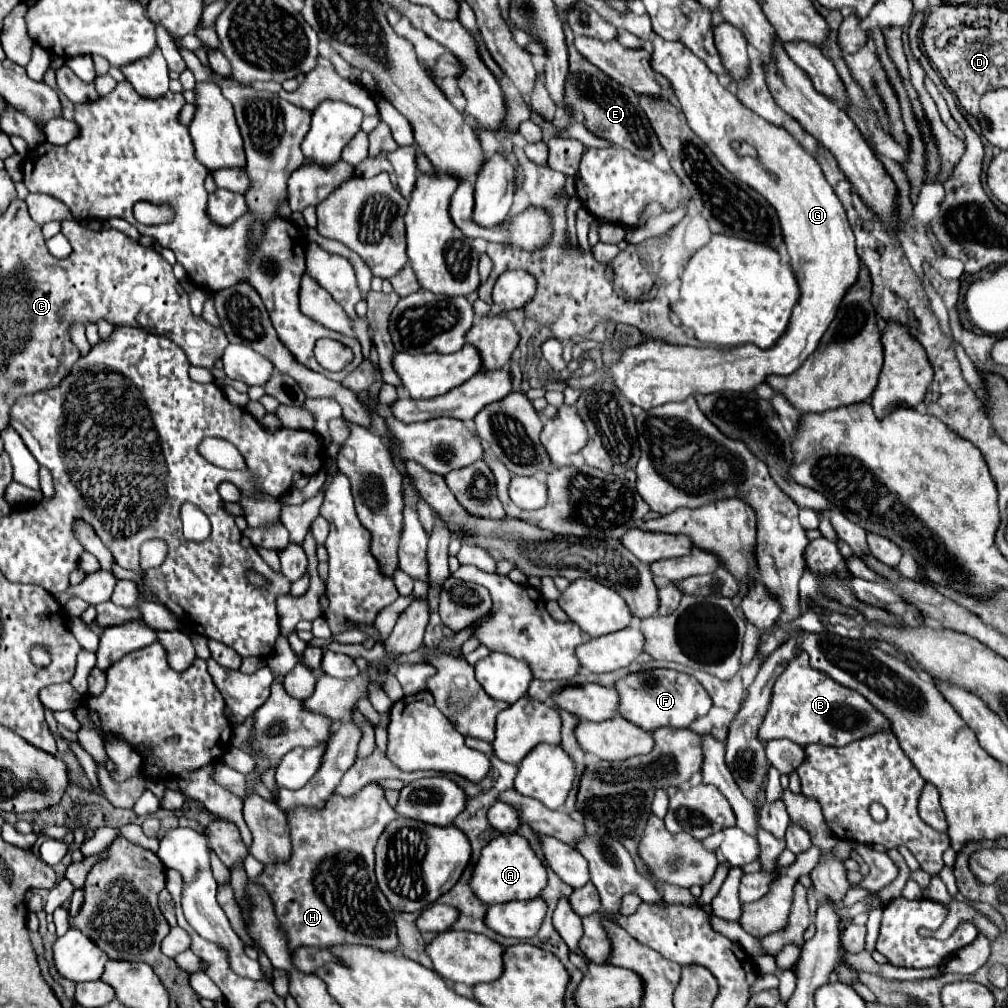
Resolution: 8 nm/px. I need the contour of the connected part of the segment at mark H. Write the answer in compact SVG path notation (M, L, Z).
M377 783L361 789L353 801L331 795L323 811L297 809L289 813L293 855L287 863L265 865L263 873L253 879L265 887L275 903L277 917L283 931L289 937L289 949L295 951L299 945L367 945L379 951L393 951L397 947L397 929L389 901L381 893L375 881L375 859L373 849L385 827L397 817L395 809L385 801L385 789Z

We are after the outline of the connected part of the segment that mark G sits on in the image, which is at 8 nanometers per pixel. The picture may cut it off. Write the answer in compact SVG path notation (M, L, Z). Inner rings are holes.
M655 37L651 63L657 73L669 79L689 127L703 139L705 145L709 145L721 165L725 165L729 173L733 173L739 181L745 181L775 207L801 295L793 307L787 331L769 349L743 345L721 351L711 347L697 349L687 345L663 345L661 341L643 341L635 347L623 347L613 341L613 347L619 353L619 363L609 371L621 393L645 411L667 401L685 401L687 397L705 393L749 393L757 385L765 383L765 379L773 373L793 373L801 367L805 357L817 349L819 339L833 321L845 291L857 281L859 273L855 237L845 209L833 187L827 183L819 163L799 145L799 141L795 141L793 135L779 125L773 125L747 109L683 43ZM731 141L745 141L753 145L757 149L757 157L737 157ZM771 173L775 173L777 179L771 179Z

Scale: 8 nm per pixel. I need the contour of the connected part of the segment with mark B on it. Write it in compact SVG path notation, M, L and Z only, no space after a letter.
M801 653L799 657L789 661L787 669L775 681L771 705L759 729L759 739L791 739L801 747L807 747L811 743L845 747L851 741L859 741L863 737L889 729L889 719L883 717L863 695L845 685L839 685L829 675L813 669L809 665L807 653Z

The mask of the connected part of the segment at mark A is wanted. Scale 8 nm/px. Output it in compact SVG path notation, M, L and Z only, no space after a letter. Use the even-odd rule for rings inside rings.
M503 833L489 841L481 851L481 857L475 865L471 877L471 889L487 905L507 903L515 899L535 899L541 889L547 885L547 871L535 851L529 847L529 841L517 833Z

